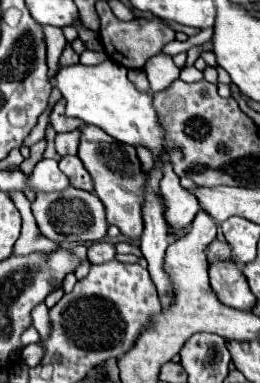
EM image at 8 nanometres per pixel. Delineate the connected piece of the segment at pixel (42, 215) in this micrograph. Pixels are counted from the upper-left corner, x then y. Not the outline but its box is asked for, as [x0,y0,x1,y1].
[32,188,108,242]

